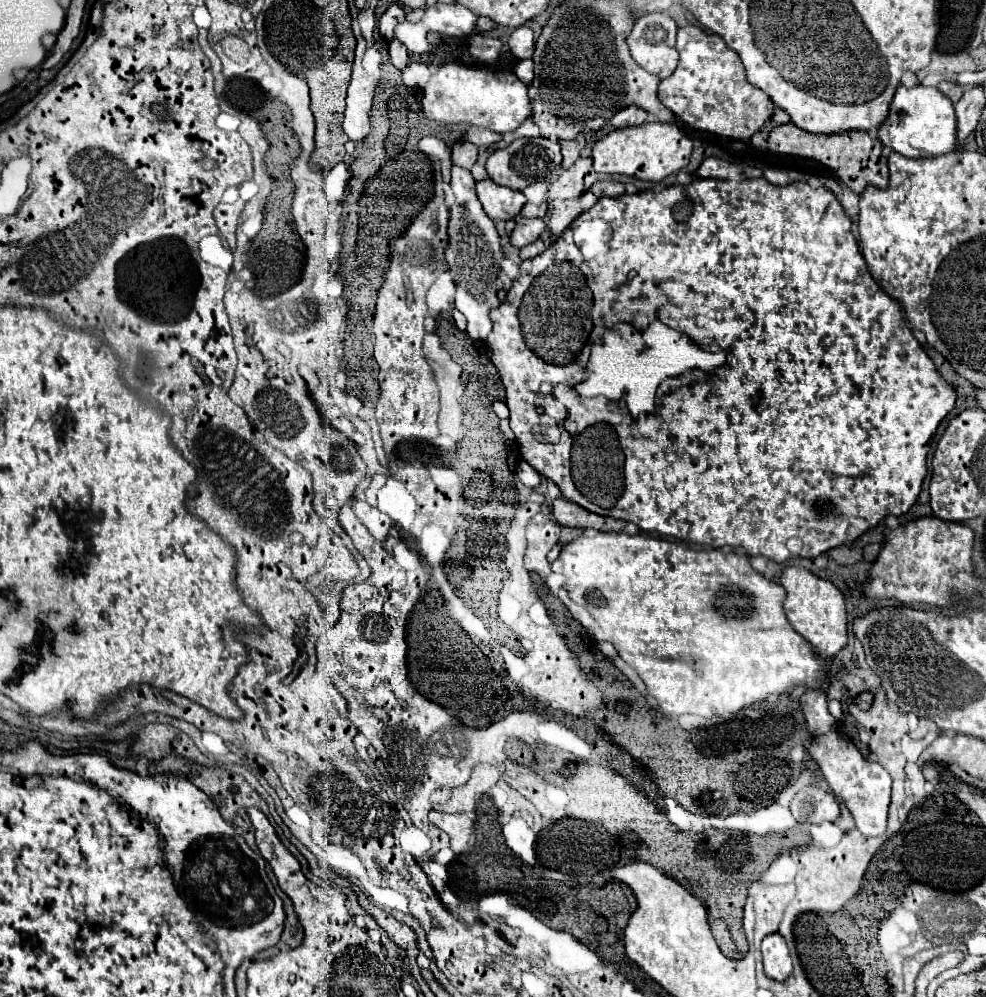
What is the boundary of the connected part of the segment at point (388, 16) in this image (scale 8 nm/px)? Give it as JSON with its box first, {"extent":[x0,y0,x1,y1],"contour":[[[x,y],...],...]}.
{"extent":[380,3,404,41],"contour":[[[392,3],[386,13],[380,17],[380,33],[384,35],[386,41],[392,41],[394,37],[394,27],[404,19],[404,9],[398,3]]]}

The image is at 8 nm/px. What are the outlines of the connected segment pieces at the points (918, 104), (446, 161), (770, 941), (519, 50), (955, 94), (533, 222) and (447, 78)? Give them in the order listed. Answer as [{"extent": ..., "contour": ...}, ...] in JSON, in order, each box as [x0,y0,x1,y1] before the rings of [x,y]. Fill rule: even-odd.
[{"extent":[876,85,958,157],"contour":[[[900,85],[890,103],[886,121],[876,131],[878,131],[878,139],[882,141],[882,145],[894,149],[900,155],[938,157],[938,155],[952,153],[956,149],[958,145],[956,127],[958,125],[956,125],[954,105],[936,87],[914,85],[906,89],[904,85]]]},{"extent":[418,136,452,184],"contour":[[[425,136],[419,141],[418,148],[428,156],[435,156],[435,160],[441,164],[443,180],[450,184],[452,160],[448,144],[441,138]]]},{"extent":[762,931,792,981],"contour":[[[776,931],[764,937],[762,941],[762,959],[764,971],[776,981],[784,981],[792,973],[792,959],[786,945],[786,939]]]},{"extent":[508,26,534,59],"contour":[[[527,26],[517,28],[508,41],[511,52],[519,59],[531,58],[534,52],[534,33]]]},{"extent":[938,81,962,103],"contour":[[[942,81],[942,83],[938,85],[938,89],[940,89],[952,103],[956,103],[956,101],[960,99],[960,95],[962,95],[962,87],[956,85],[956,83],[952,83],[952,81]]]},{"extent":[512,217,546,247],"contour":[[[518,217],[516,219],[516,229],[512,233],[512,245],[524,247],[528,243],[534,243],[542,233],[546,231],[546,223],[540,217]]]},{"extent":[422,63,532,133],"contour":[[[460,63],[442,65],[422,89],[422,111],[438,123],[470,123],[496,133],[514,131],[532,113],[528,89],[513,72],[495,67],[466,67]]]}]

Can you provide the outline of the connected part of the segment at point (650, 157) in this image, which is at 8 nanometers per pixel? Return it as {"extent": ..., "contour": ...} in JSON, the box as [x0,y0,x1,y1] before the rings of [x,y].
{"extent":[592,121,692,181],"contour":[[[646,121],[644,125],[614,129],[608,135],[604,135],[594,145],[592,159],[596,173],[628,175],[642,181],[662,181],[664,177],[686,167],[690,153],[692,153],[692,141],[674,123],[666,125],[660,121]]]}

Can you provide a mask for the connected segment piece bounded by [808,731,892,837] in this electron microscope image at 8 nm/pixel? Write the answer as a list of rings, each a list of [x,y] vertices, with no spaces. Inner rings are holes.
[[[832,731],[824,737],[816,737],[808,749],[812,759],[818,763],[824,779],[832,787],[832,791],[844,799],[846,807],[850,809],[856,827],[862,835],[874,837],[882,835],[886,831],[886,819],[888,819],[888,807],[890,807],[890,795],[892,795],[892,779],[888,771],[878,765],[866,761],[860,751],[838,731]]]

